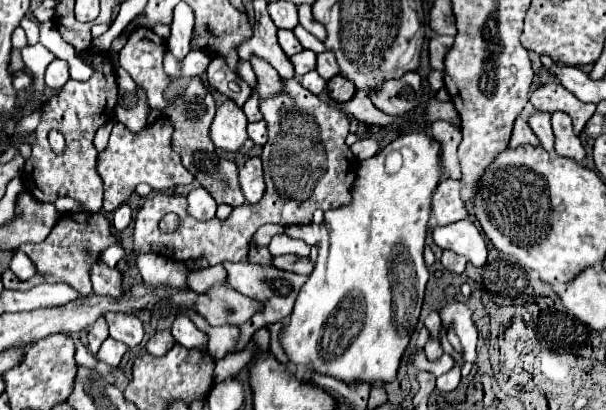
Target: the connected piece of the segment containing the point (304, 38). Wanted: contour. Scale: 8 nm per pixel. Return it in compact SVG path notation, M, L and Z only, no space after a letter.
M297 25L293 33L295 33L295 37L299 39L299 43L301 43L305 49L311 49L311 51L315 51L315 53L323 53L323 51L325 51L325 45L323 45L315 35L311 35L309 31L305 31L301 25Z

